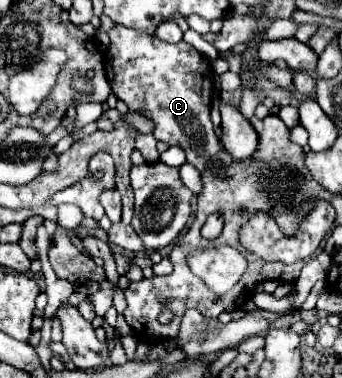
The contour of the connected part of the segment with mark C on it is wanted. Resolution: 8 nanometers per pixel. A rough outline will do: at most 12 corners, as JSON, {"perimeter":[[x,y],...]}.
{"perimeter":[[113,25],[113,93],[199,173],[223,147],[213,71],[185,41]]}

